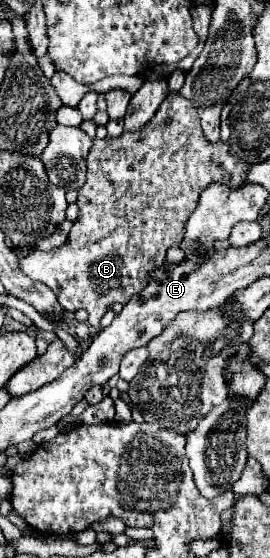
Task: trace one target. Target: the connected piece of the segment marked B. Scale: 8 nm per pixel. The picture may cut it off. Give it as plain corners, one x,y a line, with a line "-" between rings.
169,93
145,127
125,131
121,137
93,139
93,147
87,157
87,181
79,189
77,197
79,217
71,227
69,239
47,253
31,251
23,257
17,251
21,271
29,279
45,283
57,295
63,309
87,309
89,327
99,333
101,317
107,307
111,303
127,303
133,295
137,295
137,291
149,283
149,275
163,265
167,249
181,243
183,227
197,207
199,193
211,183
221,183
231,189
243,187
251,165
253,163
231,155
229,147
225,147
221,139
215,145
209,143
201,131
197,115
175,115
175,93

